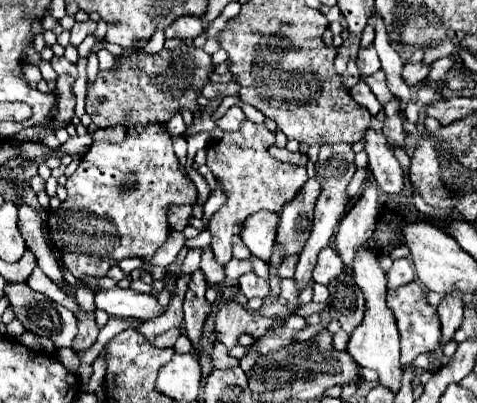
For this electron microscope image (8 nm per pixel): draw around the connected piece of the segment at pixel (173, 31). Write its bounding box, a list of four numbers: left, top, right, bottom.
[166,17,202,39]

